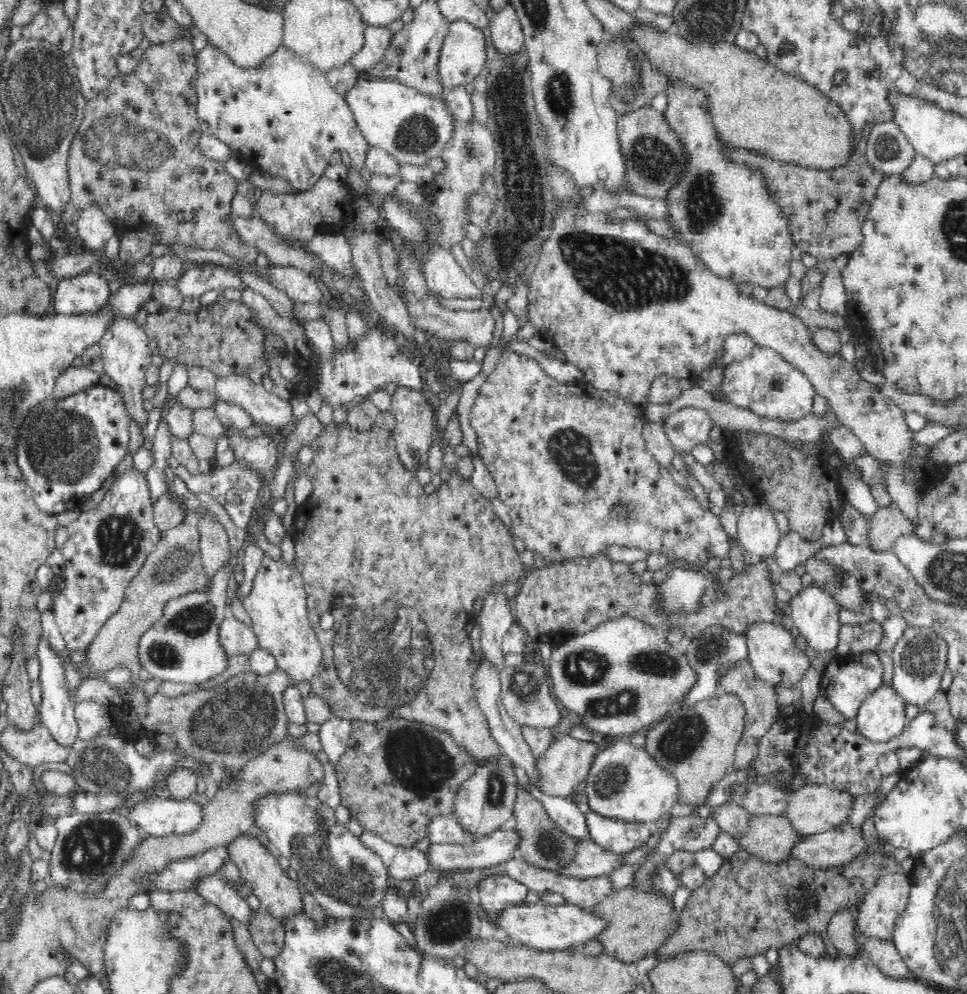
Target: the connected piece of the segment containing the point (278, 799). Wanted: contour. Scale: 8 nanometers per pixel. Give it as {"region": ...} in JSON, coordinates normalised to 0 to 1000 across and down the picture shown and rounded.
{"region":[[[313,796],[275,801],[265,811],[267,823],[263,834],[270,833],[275,837],[277,847],[287,853],[290,861],[296,862],[308,879],[311,898],[323,901],[339,923],[368,925],[400,905],[402,882],[394,861],[374,849],[368,839],[350,826],[345,817],[346,814],[332,807],[328,801],[317,801]]]}

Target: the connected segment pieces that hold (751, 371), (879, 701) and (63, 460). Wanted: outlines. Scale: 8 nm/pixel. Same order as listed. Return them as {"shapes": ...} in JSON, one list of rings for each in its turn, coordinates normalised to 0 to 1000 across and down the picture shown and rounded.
{"shapes":[[[[782,347],[774,359],[765,360],[763,363],[751,361],[750,367],[747,391],[749,395],[751,395],[749,401],[752,404],[760,408],[774,410],[774,412],[780,416],[788,421],[796,421],[796,423],[824,424],[841,416],[845,392],[842,391],[840,383],[834,379],[828,371],[811,361],[811,359],[799,350]]],[[[913,687],[891,705],[884,720],[886,736],[902,746],[920,746],[939,727],[936,710],[921,689]]],[[[101,385],[93,390],[89,390],[87,393],[80,396],[70,398],[65,402],[51,401],[44,406],[36,409],[29,418],[25,428],[21,429],[19,449],[18,449],[18,463],[17,467],[20,473],[24,476],[26,486],[32,491],[37,507],[44,514],[48,514],[51,518],[64,518],[68,514],[74,514],[81,512],[88,502],[91,502],[94,497],[99,495],[105,489],[105,486],[115,480],[120,469],[126,465],[129,458],[132,455],[132,446],[134,445],[134,430],[135,420],[132,418],[128,400],[122,394],[122,392],[116,392],[112,388],[105,388]]]]}

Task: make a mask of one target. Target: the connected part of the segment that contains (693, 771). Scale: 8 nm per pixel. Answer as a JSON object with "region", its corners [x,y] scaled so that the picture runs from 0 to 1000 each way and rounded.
{"region":[[[743,697],[720,708],[703,710],[673,728],[667,735],[667,756],[679,770],[700,787],[700,806],[711,811],[730,809],[736,793],[745,791],[747,783],[759,771],[760,755],[770,727],[770,712],[757,699]]]}

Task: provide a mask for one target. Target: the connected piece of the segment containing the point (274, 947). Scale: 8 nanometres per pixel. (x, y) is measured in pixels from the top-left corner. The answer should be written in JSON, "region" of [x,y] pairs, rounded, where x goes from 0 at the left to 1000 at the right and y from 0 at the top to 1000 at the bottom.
{"region":[[[273,913],[265,916],[266,922],[256,937],[267,957],[275,964],[290,962],[295,952],[295,934],[287,926],[279,923]]]}

